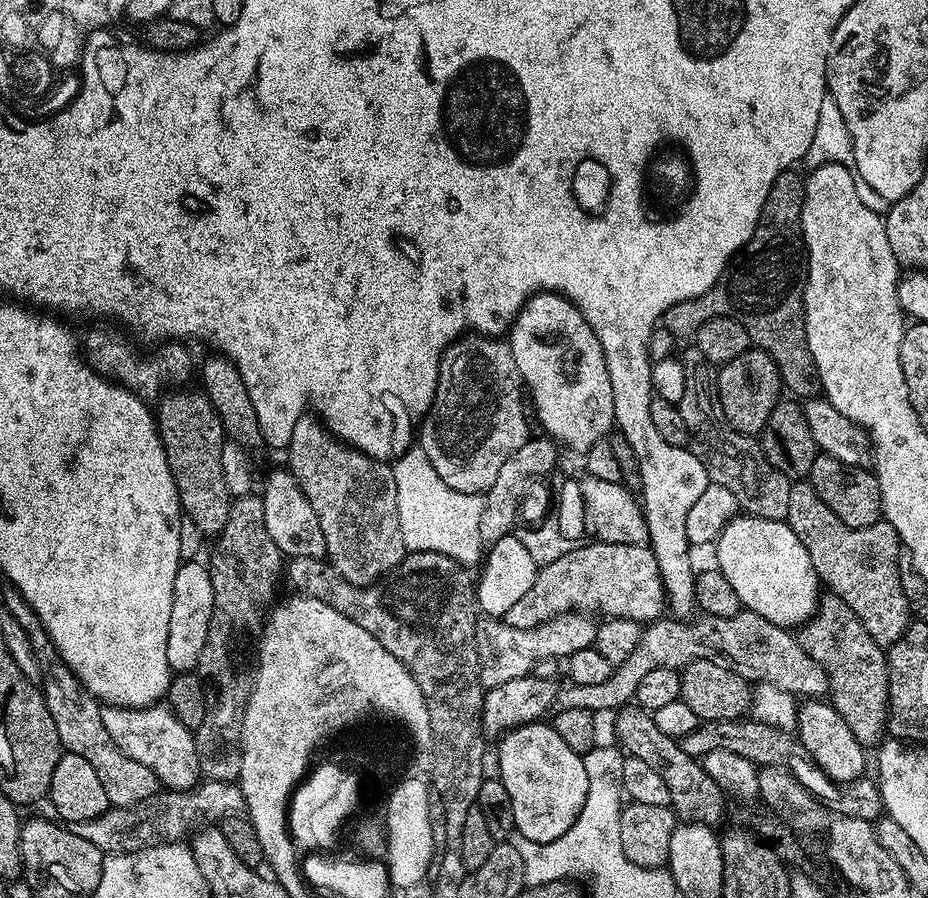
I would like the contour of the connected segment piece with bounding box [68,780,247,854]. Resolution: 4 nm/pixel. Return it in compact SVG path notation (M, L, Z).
M207 780L197 783L193 789L159 789L144 799L135 808L114 808L109 807L98 818L84 819L82 822L69 823L72 833L83 836L88 842L98 846L105 854L115 854L117 852L132 852L141 847L149 847L155 843L178 842L181 841L192 829L192 822L219 822L226 817L243 815L247 808L245 798L240 800L240 804L232 804L232 796L244 796L239 785L235 781L229 780Z

